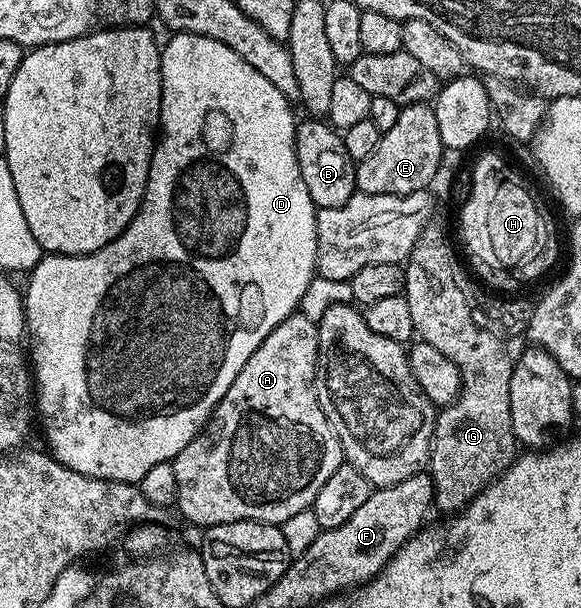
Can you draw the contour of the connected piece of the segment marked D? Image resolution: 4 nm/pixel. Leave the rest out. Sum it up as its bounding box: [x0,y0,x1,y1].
[24,32,318,483]

